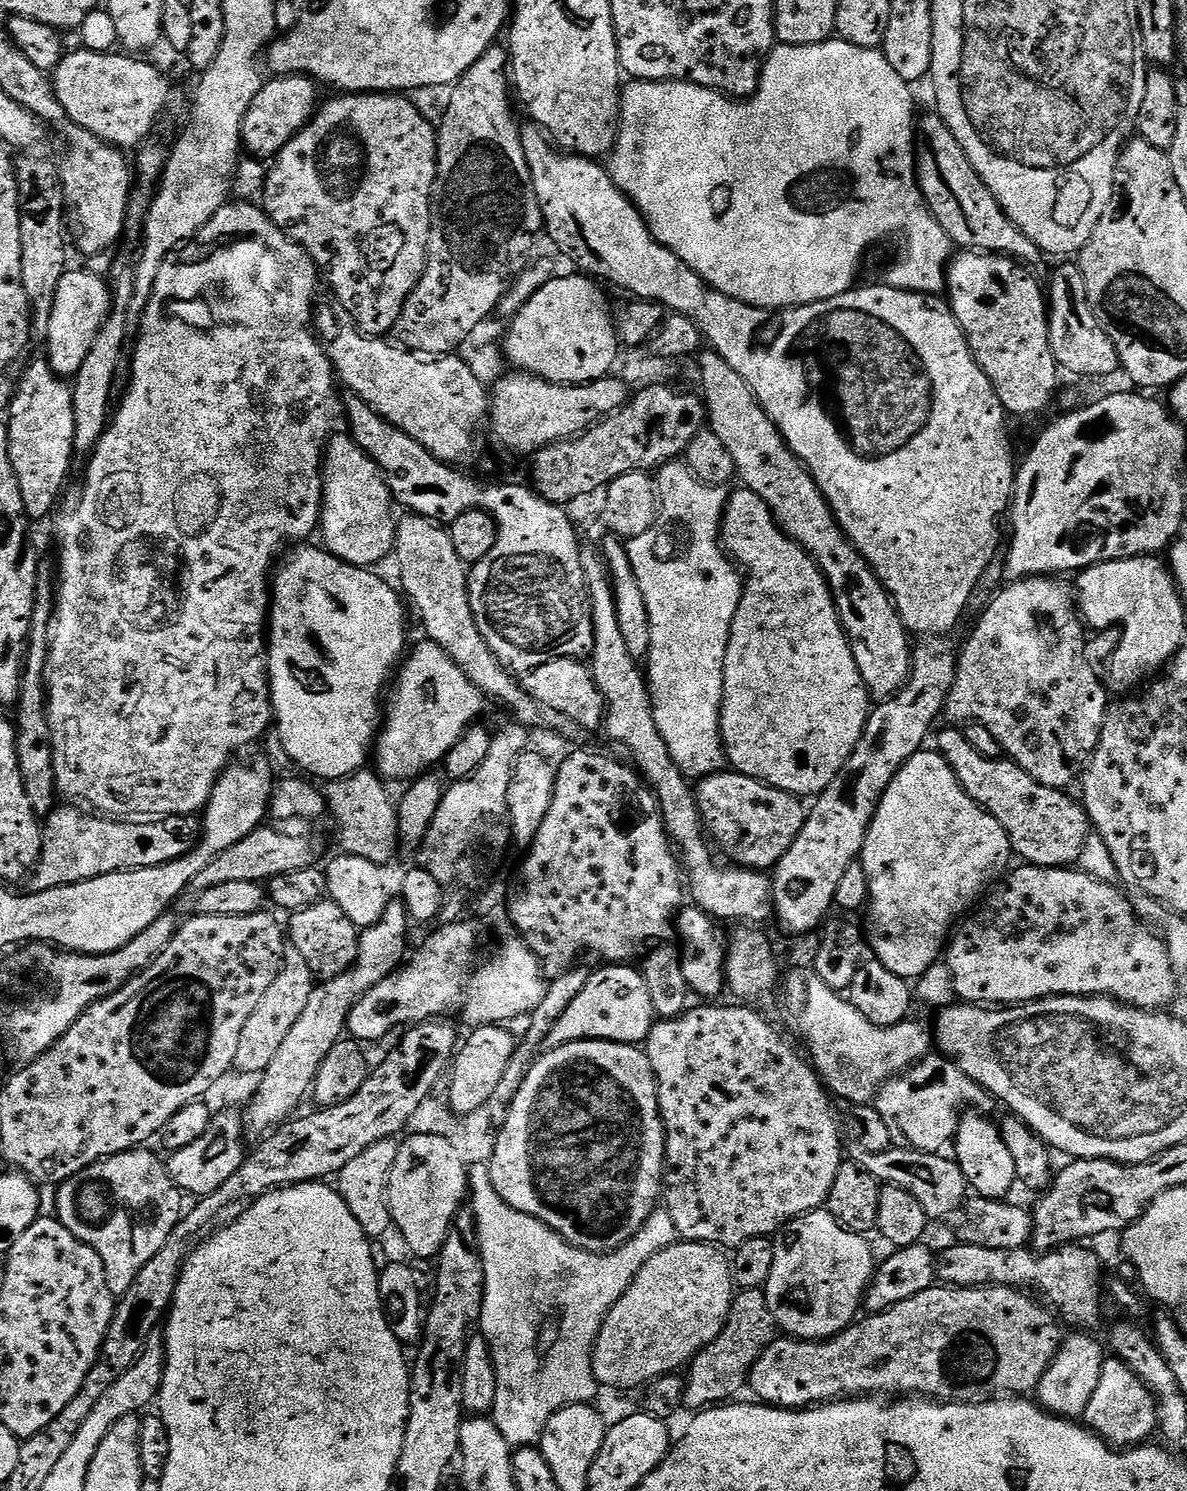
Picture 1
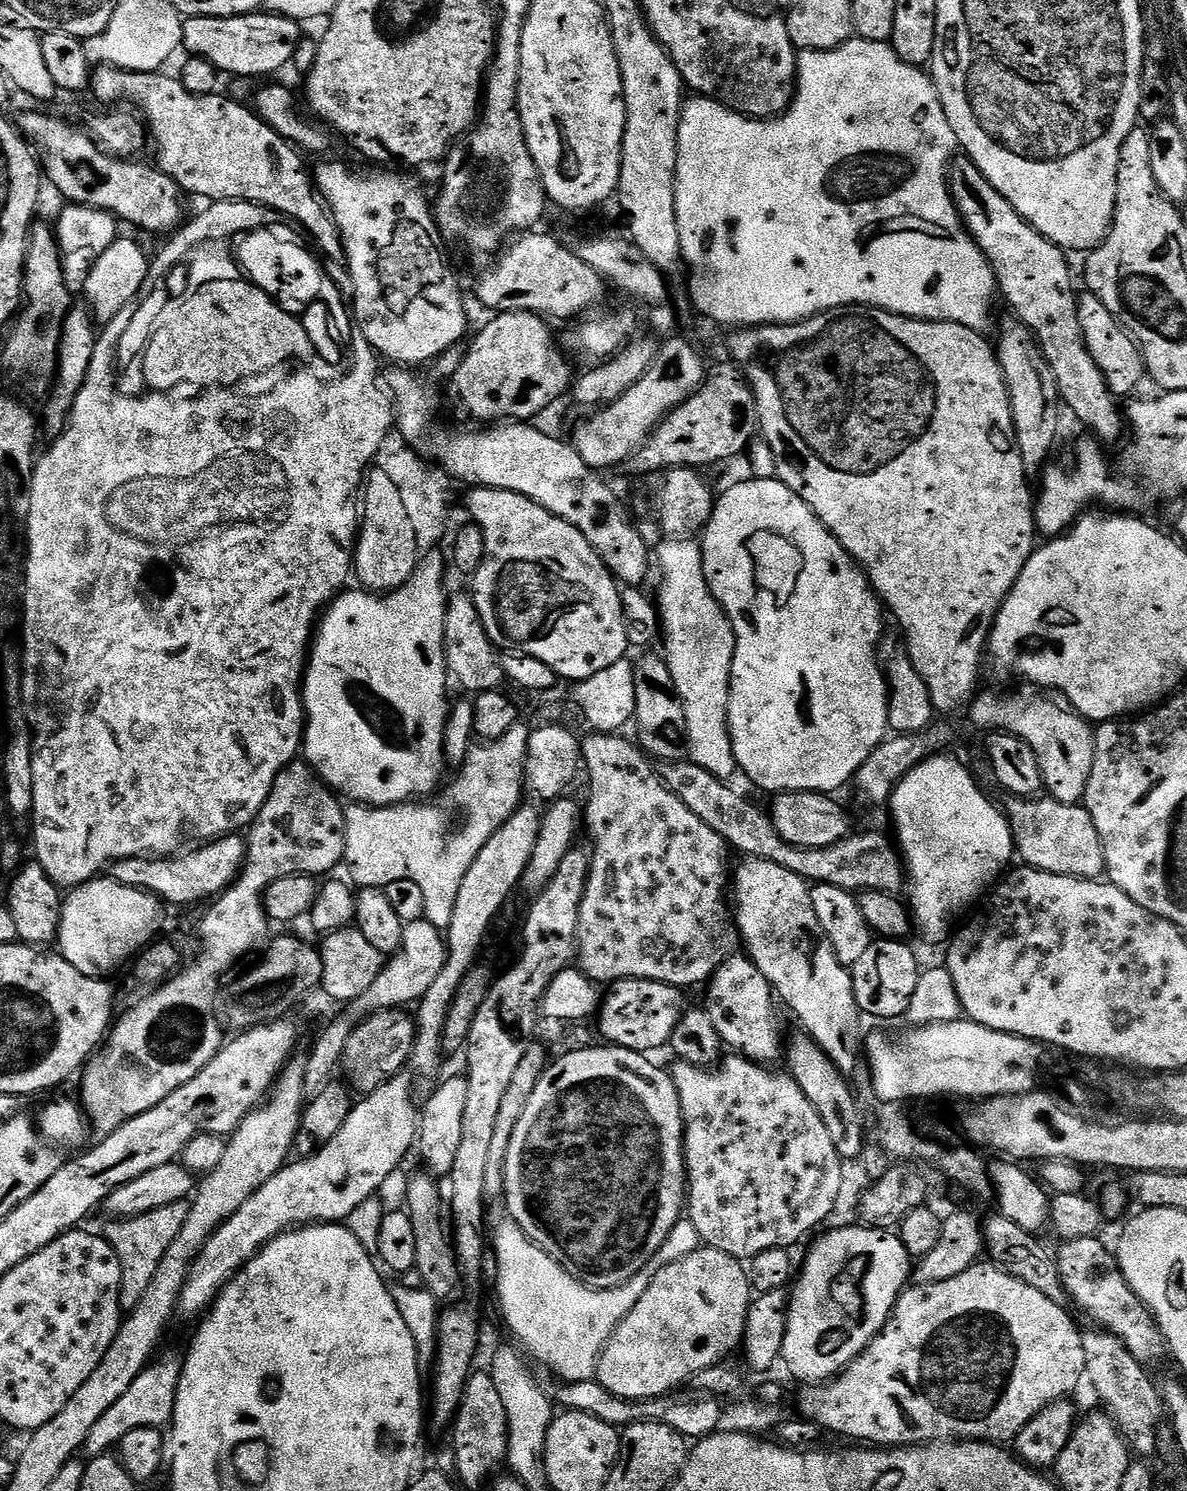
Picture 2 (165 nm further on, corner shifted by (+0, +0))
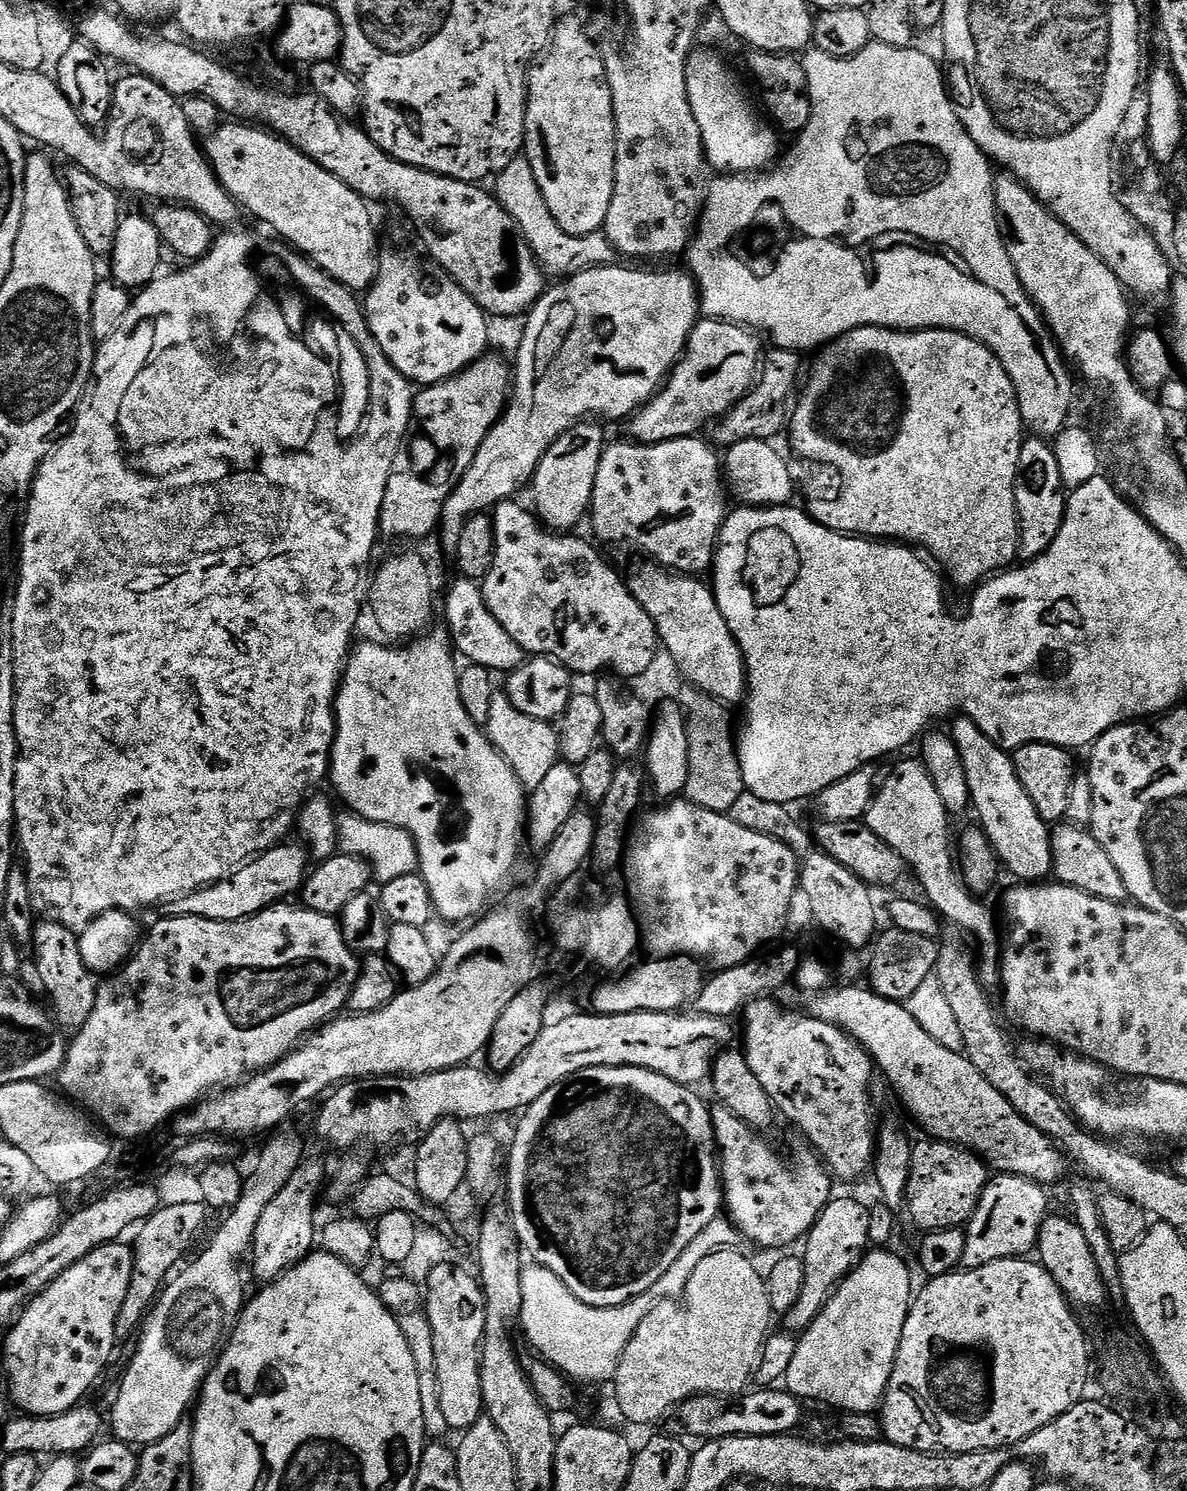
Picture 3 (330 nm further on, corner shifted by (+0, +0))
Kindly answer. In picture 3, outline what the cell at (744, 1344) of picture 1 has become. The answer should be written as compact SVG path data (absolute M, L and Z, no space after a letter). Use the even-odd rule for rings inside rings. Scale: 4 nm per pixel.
M837 1195L828 1201L820 1211L820 1217L814 1222L806 1239L803 1241L802 1259L804 1261L804 1281L798 1300L788 1312L783 1313L783 1327L793 1334L799 1334L812 1324L824 1303L832 1295L837 1284L860 1262L860 1257L869 1251L872 1235L870 1234L869 1205L860 1200L851 1200L848 1196Z

